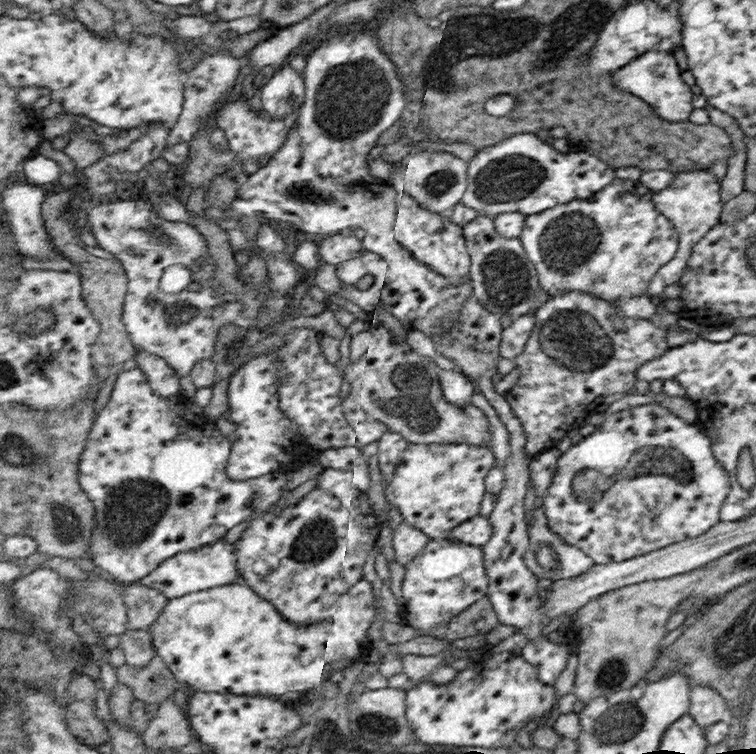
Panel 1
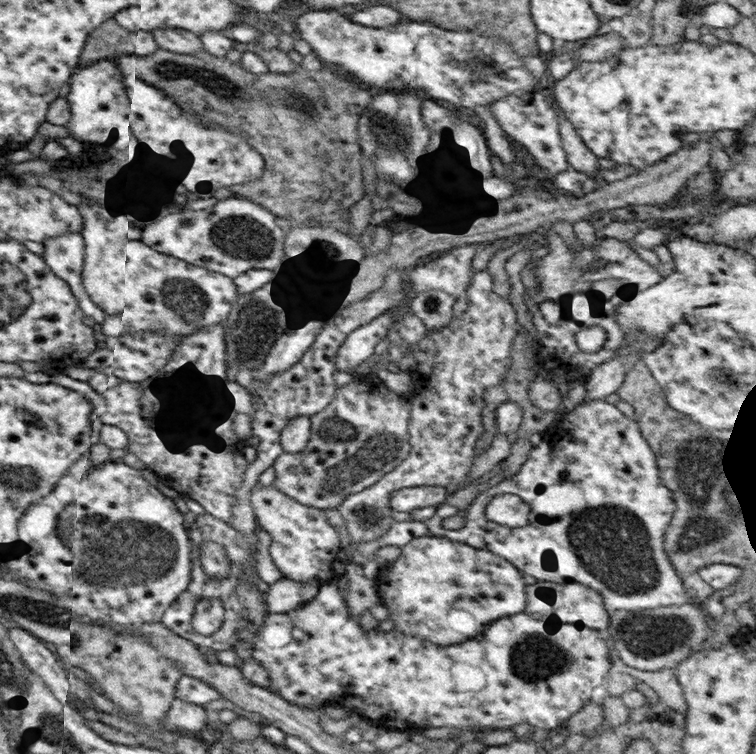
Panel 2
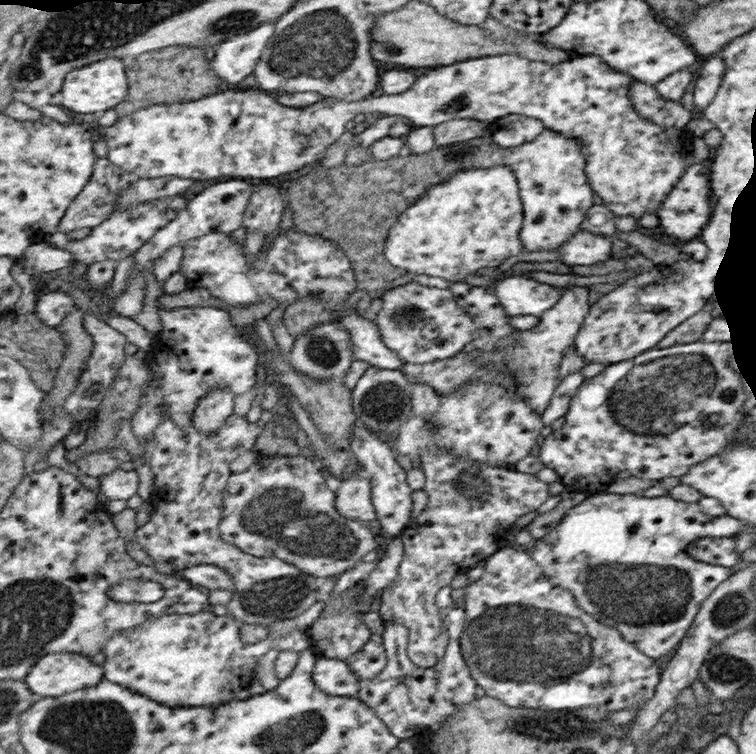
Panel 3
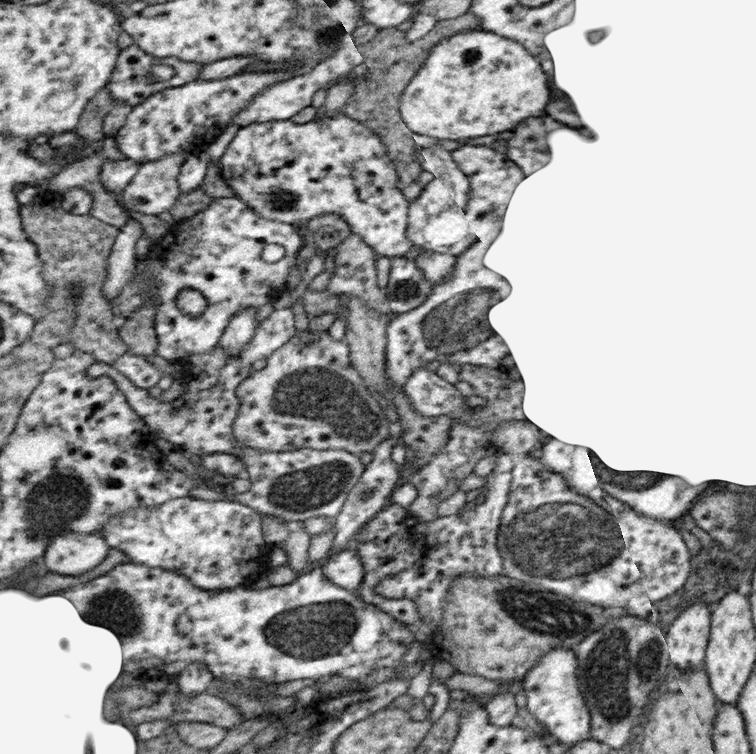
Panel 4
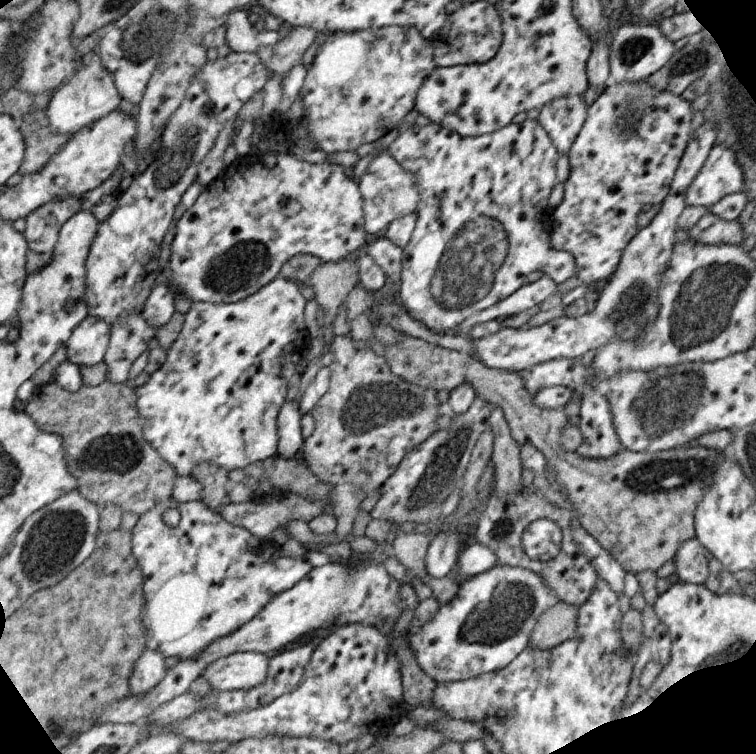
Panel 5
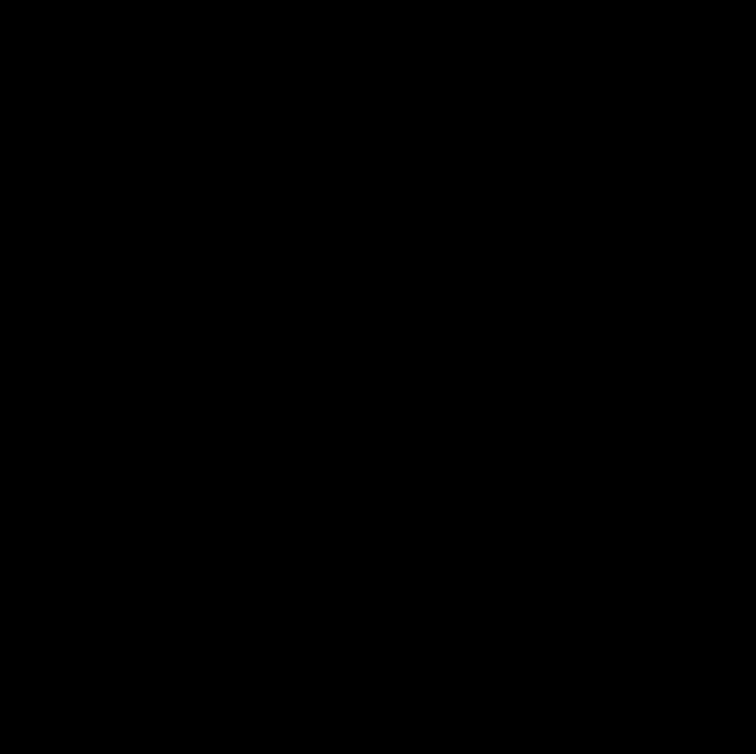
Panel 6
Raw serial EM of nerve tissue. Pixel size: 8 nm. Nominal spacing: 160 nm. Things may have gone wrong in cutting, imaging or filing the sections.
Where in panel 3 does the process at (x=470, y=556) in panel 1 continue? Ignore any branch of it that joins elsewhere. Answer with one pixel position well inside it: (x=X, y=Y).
(x=103, y=740)

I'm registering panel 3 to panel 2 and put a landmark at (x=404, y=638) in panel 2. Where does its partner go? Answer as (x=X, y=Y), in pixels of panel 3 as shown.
(x=239, y=716)

